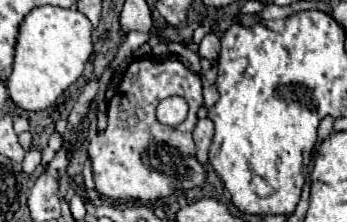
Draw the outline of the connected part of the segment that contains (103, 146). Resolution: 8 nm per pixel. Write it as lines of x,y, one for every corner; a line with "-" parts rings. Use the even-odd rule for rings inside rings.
174,57
132,59
118,81
114,97
108,101
108,125
90,145
88,155
94,167
96,189
110,199
154,201
172,195
178,189
194,189
206,179
206,167
196,159
192,131
196,111
202,105
200,75
190,71
-
180,95
188,101
188,117
180,125
162,125
156,119
156,107
162,99

